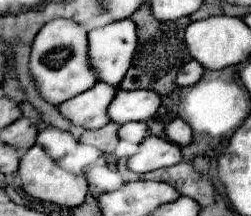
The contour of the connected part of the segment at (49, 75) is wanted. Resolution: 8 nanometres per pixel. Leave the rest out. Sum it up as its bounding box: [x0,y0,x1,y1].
[30,20,96,104]

